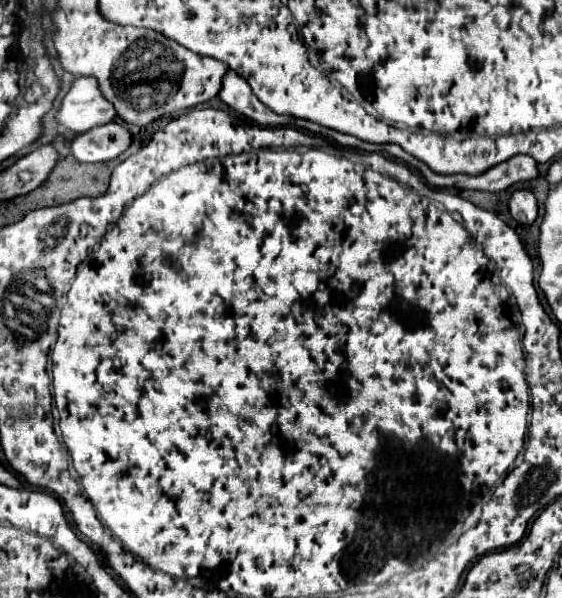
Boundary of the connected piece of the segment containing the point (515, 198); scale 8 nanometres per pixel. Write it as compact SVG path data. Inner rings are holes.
M530 189L514 191L514 195L510 199L510 213L520 225L532 225L538 215L536 195Z

